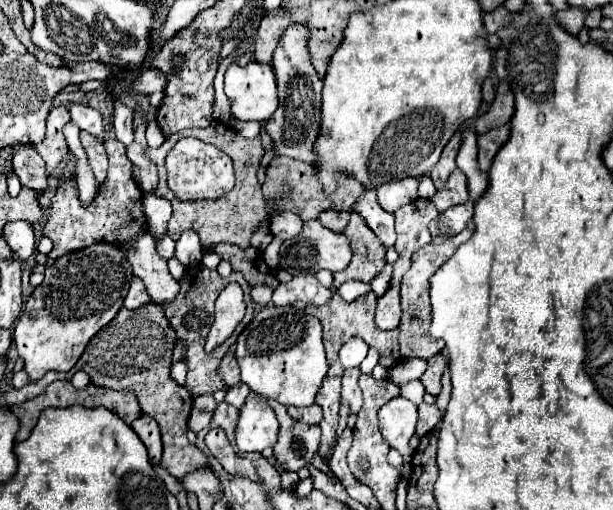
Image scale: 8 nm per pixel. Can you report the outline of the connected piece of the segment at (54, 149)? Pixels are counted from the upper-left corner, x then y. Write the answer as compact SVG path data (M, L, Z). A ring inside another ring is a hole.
M57 105L51 109L47 117L47 133L41 143L30 145L47 163L47 171L55 171L59 163L63 163L69 157L69 145L63 135L63 127L69 121L69 111L63 105Z

